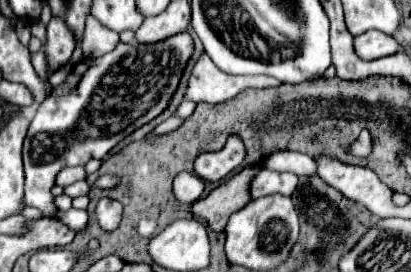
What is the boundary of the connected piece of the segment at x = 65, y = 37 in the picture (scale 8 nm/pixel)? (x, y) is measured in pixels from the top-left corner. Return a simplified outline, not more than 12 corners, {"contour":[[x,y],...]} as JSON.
{"contour":[[52,18],[44,42],[46,64],[68,64],[74,36],[64,20]]}

